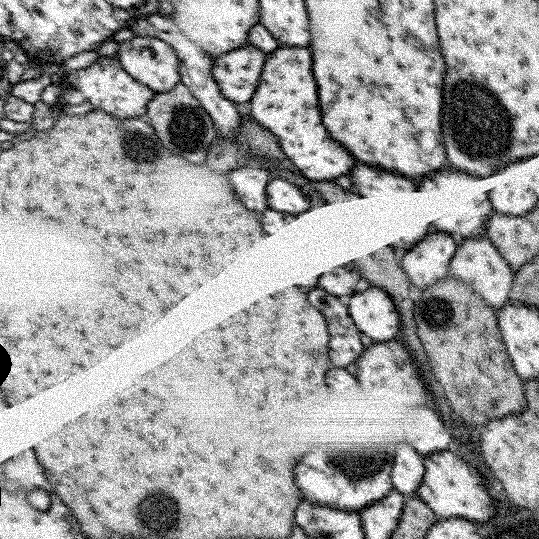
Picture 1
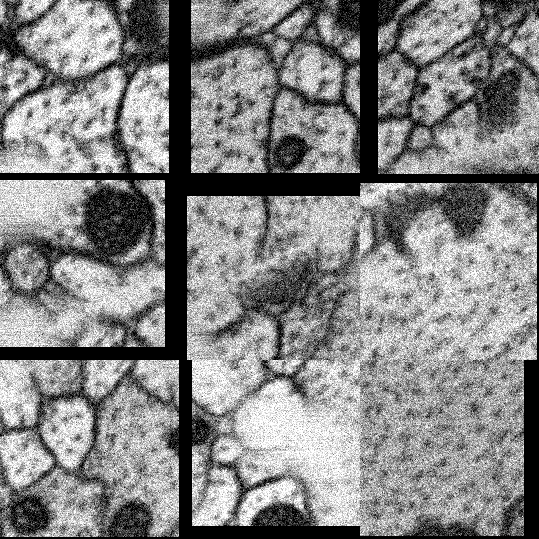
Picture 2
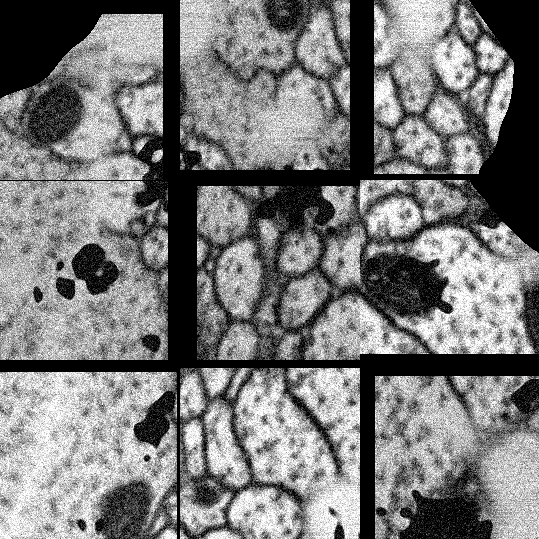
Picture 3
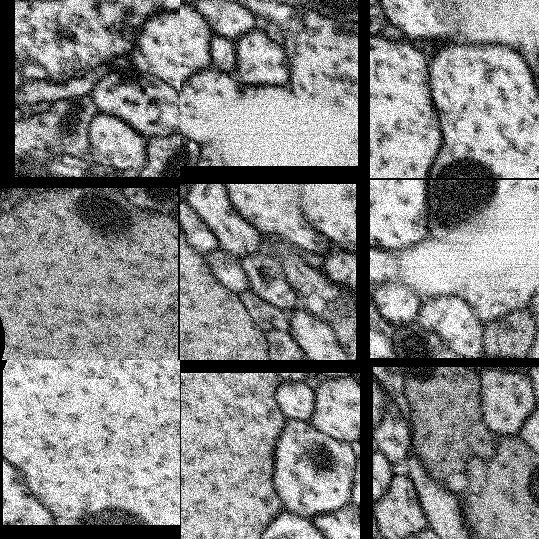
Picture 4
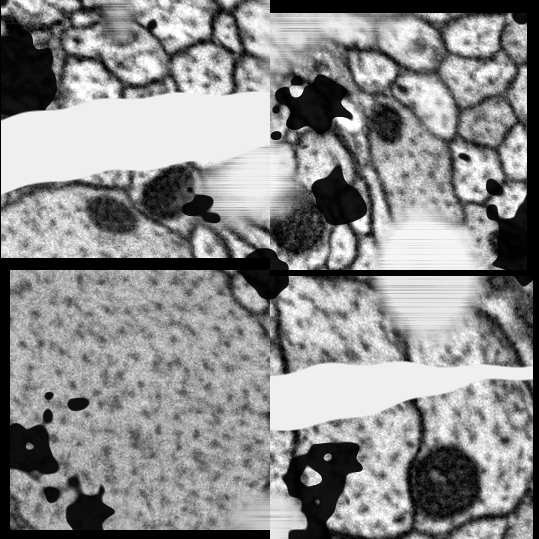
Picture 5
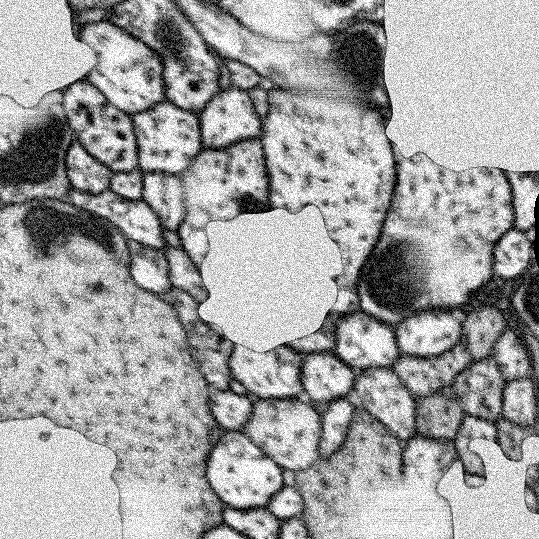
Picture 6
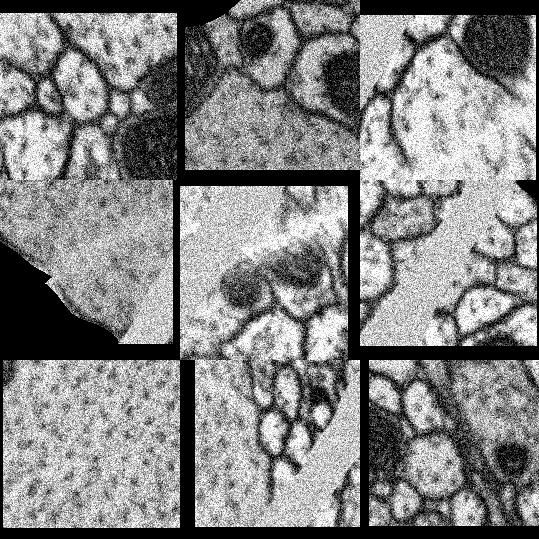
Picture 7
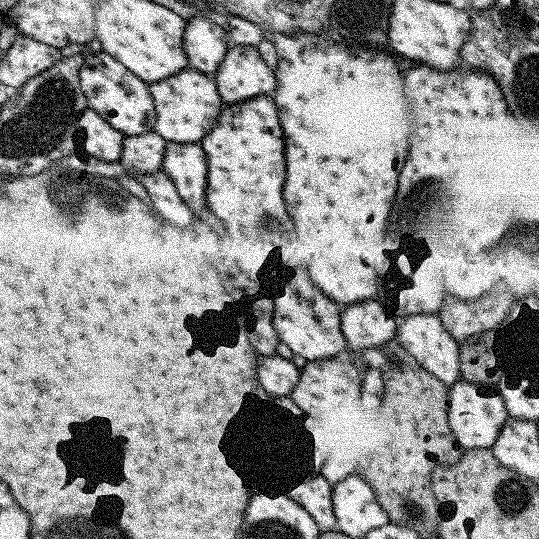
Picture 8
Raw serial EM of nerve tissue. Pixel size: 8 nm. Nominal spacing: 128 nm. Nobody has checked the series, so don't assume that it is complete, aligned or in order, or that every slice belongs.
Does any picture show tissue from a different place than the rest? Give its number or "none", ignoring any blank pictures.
none

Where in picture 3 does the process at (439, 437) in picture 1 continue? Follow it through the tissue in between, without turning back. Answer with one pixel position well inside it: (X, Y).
(209, 155)

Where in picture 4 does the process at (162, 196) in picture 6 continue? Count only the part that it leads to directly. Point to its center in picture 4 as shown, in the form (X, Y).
(208, 198)

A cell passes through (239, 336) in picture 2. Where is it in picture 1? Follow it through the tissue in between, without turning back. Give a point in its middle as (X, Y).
(373, 309)

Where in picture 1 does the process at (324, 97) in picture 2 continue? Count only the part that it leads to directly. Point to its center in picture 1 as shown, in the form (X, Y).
(281, 8)

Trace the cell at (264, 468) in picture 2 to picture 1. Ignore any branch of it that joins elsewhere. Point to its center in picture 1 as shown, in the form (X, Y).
(379, 518)

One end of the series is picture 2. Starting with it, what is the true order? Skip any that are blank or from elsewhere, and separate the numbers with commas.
2, 6, 8, 3, 4, 5, 7, 1

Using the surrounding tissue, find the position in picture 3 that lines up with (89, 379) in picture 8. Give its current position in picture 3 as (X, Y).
(6, 344)

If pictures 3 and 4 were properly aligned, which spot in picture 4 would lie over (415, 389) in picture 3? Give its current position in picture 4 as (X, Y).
(404, 140)

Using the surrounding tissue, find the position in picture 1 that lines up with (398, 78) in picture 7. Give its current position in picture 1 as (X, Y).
(370, 175)

